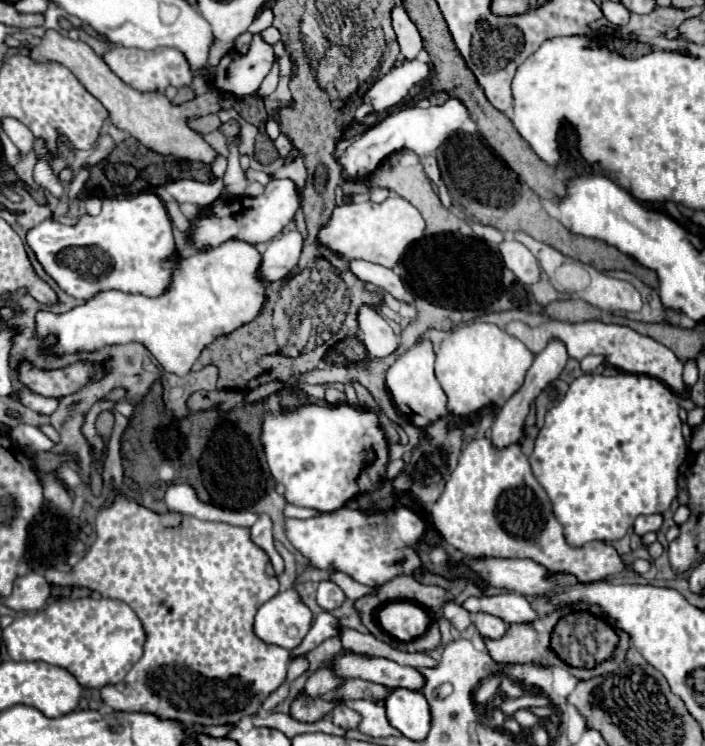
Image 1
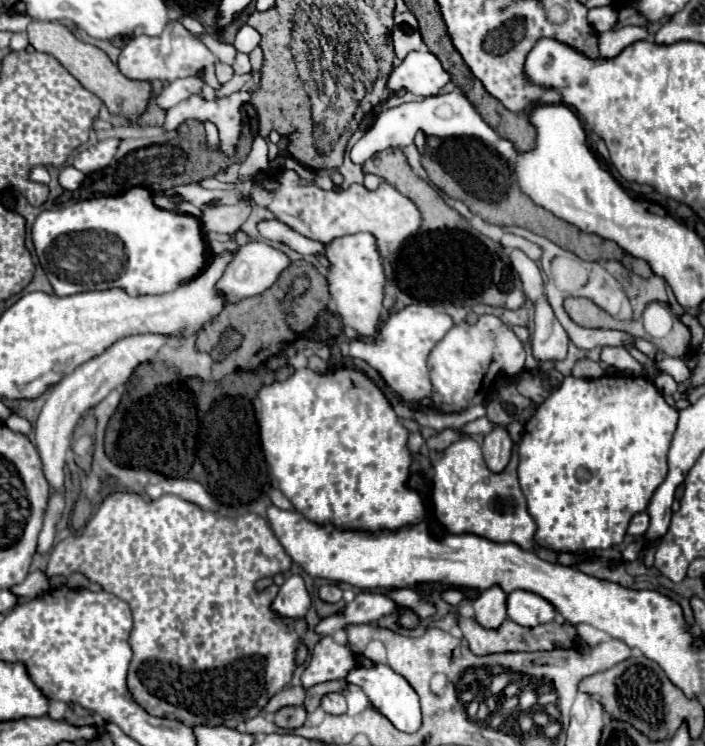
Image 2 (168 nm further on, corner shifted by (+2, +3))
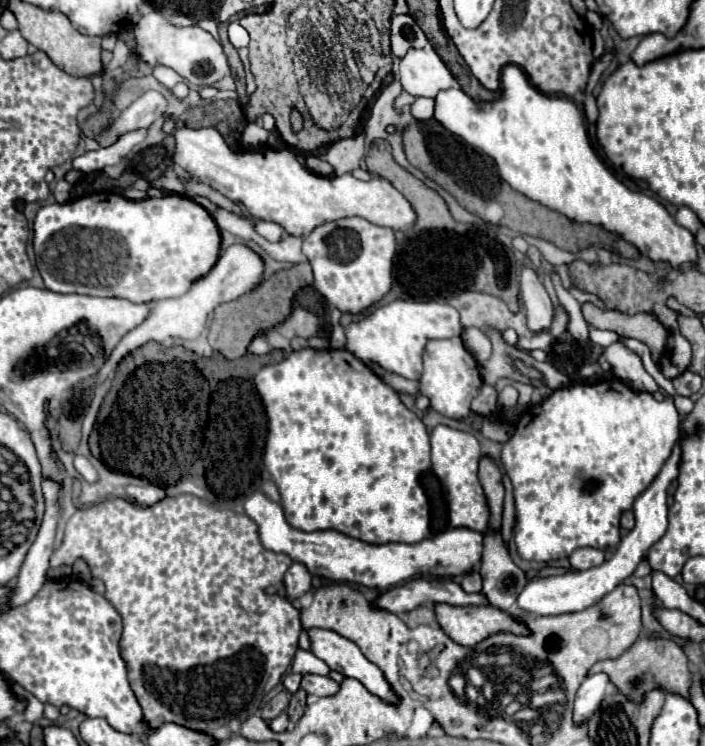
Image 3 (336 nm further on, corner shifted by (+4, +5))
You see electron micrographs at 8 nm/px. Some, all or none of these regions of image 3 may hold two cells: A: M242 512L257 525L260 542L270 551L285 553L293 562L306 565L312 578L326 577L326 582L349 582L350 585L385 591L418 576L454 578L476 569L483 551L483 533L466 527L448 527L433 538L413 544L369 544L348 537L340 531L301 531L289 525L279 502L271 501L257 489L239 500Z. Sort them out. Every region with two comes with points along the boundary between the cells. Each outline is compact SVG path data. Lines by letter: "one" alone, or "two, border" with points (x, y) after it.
A: one

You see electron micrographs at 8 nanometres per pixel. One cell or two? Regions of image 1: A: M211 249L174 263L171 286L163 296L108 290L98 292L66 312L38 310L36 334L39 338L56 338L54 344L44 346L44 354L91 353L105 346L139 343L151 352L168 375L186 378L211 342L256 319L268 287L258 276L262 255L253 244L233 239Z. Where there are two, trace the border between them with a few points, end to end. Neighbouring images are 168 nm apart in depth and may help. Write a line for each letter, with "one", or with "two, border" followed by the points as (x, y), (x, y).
A: one

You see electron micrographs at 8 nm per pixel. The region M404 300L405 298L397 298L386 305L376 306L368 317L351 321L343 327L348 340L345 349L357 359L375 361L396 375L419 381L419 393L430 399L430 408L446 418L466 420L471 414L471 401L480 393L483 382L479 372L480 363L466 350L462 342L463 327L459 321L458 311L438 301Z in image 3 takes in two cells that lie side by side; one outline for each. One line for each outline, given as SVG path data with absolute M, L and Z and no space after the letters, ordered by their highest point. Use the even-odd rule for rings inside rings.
M394 299L390 303L376 306L368 317L351 321L346 325L346 350L362 361L375 361L384 369L396 373L405 379L419 381L423 373L423 351L430 340L446 339L461 336L463 327L459 321L458 311L450 305L442 305L438 301L404 301Z
M461 336L430 340L423 351L423 373L419 380L419 393L430 399L430 408L440 415L464 421L471 414L471 401L483 387L479 364L466 350Z

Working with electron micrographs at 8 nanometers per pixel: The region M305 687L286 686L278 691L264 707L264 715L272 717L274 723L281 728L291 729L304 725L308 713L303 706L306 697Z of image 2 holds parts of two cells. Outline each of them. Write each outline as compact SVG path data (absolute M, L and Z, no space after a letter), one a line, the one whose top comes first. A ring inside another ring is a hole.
M302 685L286 686L285 689L278 691L270 698L268 704L264 707L264 715L272 717L273 713L279 711L281 707L303 705L306 690Z
M303 705L281 707L273 713L272 719L281 728L291 729L304 725L308 713Z

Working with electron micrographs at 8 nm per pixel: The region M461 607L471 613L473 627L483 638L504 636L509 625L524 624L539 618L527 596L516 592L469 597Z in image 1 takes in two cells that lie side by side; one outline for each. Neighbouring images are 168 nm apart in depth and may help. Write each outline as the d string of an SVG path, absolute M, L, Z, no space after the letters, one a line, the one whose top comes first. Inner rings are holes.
M510 591L479 598L469 597L461 607L464 607L468 613L488 612L493 616L499 616L506 625L524 624L539 618L527 596Z
M475 612L471 613L473 620L473 627L476 629L476 633L479 633L483 638L489 638L496 640L501 636L504 636L509 625L502 620L499 616L493 616L488 612Z

